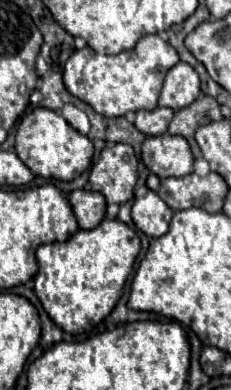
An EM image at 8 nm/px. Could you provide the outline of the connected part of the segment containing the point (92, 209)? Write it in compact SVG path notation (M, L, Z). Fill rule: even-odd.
M74 190L68 200L78 218L78 226L84 230L96 228L106 216L106 198L100 192Z

